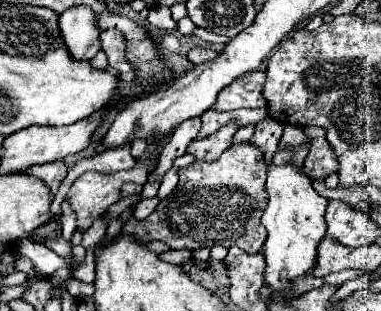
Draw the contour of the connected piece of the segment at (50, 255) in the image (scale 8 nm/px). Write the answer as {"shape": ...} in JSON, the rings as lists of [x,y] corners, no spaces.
{"shape":[[[21,238],[17,242],[17,252],[23,254],[23,256],[27,256],[35,264],[35,268],[41,274],[47,274],[47,276],[53,274],[57,268],[63,268],[63,266],[67,268],[67,264],[65,264],[65,260],[61,256],[57,256],[53,250],[49,250],[43,244],[31,242],[29,238]]]}

